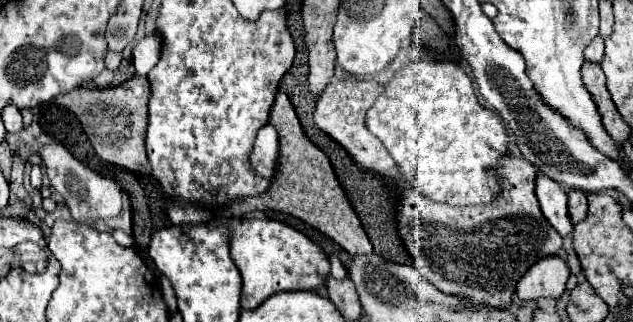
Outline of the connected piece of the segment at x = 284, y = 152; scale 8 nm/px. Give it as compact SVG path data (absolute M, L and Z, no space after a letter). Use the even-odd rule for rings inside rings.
M277 93L275 103L271 107L271 119L269 123L279 133L281 143L281 171L277 173L277 181L271 183L269 193L265 197L249 197L245 201L235 201L229 205L229 209L223 209L223 215L227 217L243 217L249 211L279 211L293 215L307 225L319 229L333 241L337 241L349 255L369 255L373 251L373 245L353 209L349 203L335 171L329 161L329 157L307 139L303 133L303 127L295 115L295 109L285 93Z

